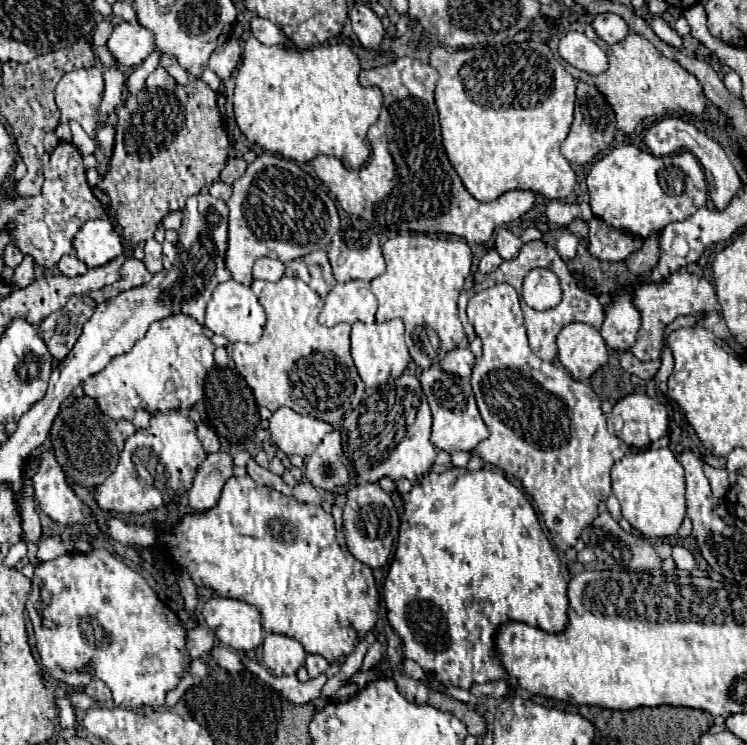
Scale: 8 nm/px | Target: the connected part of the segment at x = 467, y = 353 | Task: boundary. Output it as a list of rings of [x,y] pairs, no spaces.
[[[454,348],[450,350],[444,360],[440,362],[442,368],[450,374],[456,374],[456,376],[470,376],[472,368],[474,368],[474,354],[470,348]]]

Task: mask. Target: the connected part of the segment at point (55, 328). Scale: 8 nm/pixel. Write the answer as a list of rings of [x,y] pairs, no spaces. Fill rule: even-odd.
[[[72,296],[64,308],[46,316],[40,322],[38,332],[48,346],[48,352],[56,360],[62,360],[68,356],[70,348],[76,344],[76,340],[82,332],[84,322],[90,316],[92,316],[92,308],[86,306],[80,296]]]

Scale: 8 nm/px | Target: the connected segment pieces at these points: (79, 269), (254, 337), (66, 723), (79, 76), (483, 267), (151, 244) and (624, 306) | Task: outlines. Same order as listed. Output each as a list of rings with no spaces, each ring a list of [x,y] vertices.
[[[68,254],[68,256],[62,256],[60,262],[56,264],[58,270],[64,274],[64,276],[80,276],[84,274],[88,268],[82,260],[78,260],[74,254]]]
[[[228,280],[224,284],[218,284],[210,304],[206,306],[206,326],[224,338],[228,342],[258,342],[262,336],[266,324],[264,308],[258,304],[258,298],[254,296],[250,286],[244,286],[236,280]]]
[[[58,698],[56,706],[60,708],[60,726],[62,728],[72,728],[74,722],[76,722],[76,716],[74,716],[74,708],[72,708],[70,700],[68,698]]]
[[[96,66],[64,74],[56,86],[56,104],[62,112],[62,122],[78,120],[84,132],[90,138],[96,138],[102,90],[102,70]]]
[[[490,250],[490,252],[486,252],[486,256],[482,256],[482,260],[480,260],[480,272],[482,272],[482,274],[490,274],[490,272],[494,272],[500,264],[502,264],[500,254],[498,254],[496,250]]]
[[[154,238],[146,240],[146,246],[144,246],[144,264],[146,264],[146,268],[152,274],[162,270],[162,246]]]
[[[626,286],[614,296],[612,306],[606,310],[600,334],[608,348],[616,352],[626,352],[634,346],[638,328],[640,328],[640,312],[632,302],[630,286]]]

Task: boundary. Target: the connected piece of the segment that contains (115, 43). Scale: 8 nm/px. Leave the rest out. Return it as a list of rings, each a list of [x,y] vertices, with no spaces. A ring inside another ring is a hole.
[[[116,22],[106,46],[118,64],[140,66],[154,50],[154,34],[140,24]]]

